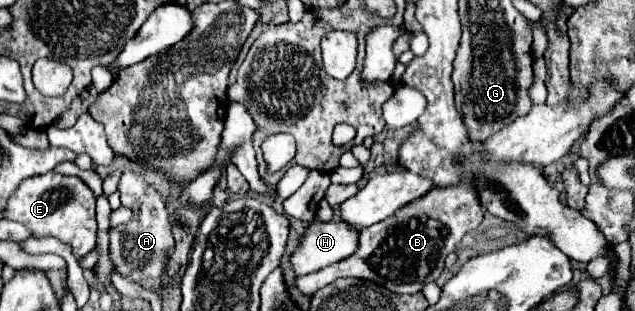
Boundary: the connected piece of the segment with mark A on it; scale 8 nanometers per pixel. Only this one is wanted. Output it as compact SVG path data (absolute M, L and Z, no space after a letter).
M124 172L118 182L118 192L120 192L120 202L122 206L132 210L132 220L110 228L110 260L114 264L114 270L132 282L138 284L152 284L160 280L166 264L164 256L168 256L168 248L174 248L174 238L170 232L170 222L168 222L168 212L164 208L164 202L160 194L148 186L142 176L134 172Z

